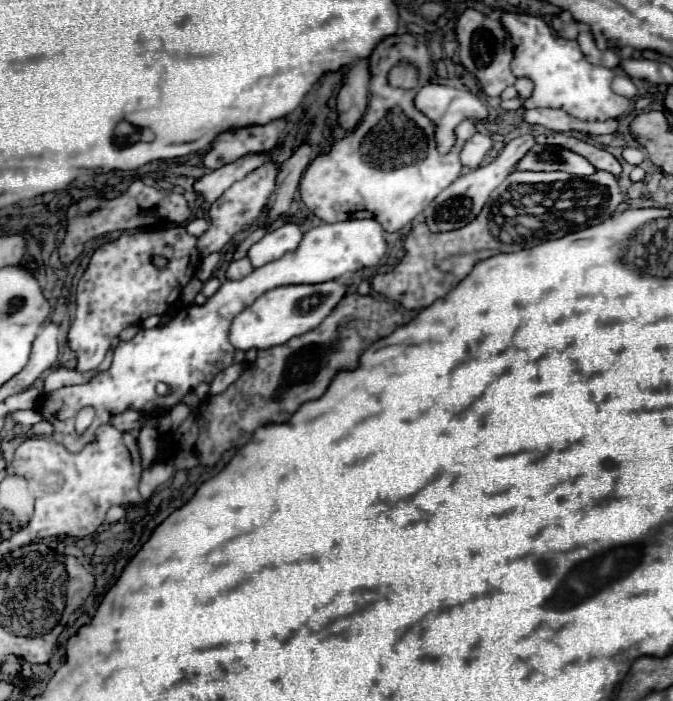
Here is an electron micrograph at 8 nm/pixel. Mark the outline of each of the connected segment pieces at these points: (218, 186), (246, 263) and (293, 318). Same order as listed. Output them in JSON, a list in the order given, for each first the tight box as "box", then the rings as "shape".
[{"box":[194,154,268,202],"shape":[[[248,154],[248,156],[242,156],[240,160],[232,162],[232,164],[226,164],[218,170],[212,170],[208,174],[204,174],[202,178],[198,178],[194,182],[194,190],[206,200],[206,202],[214,202],[218,200],[224,190],[228,190],[236,180],[244,178],[248,172],[252,172],[254,168],[262,166],[264,162],[268,160],[266,154]]]},{"box":[226,258,254,280],"shape":[[[242,258],[242,260],[230,262],[230,266],[228,266],[228,270],[226,270],[226,278],[228,278],[228,280],[230,280],[230,278],[232,278],[232,280],[240,280],[240,278],[248,276],[252,270],[254,270],[254,268],[252,268],[250,260],[248,260],[248,258]]]},{"box":[230,280,348,350],"shape":[[[336,280],[320,282],[320,284],[294,284],[294,286],[280,286],[274,290],[264,292],[252,306],[248,306],[244,312],[240,312],[230,328],[230,342],[238,350],[250,350],[250,348],[272,348],[278,344],[286,344],[294,336],[302,336],[304,332],[310,332],[316,328],[342,300],[342,296],[348,292],[346,284],[340,284]]]}]

